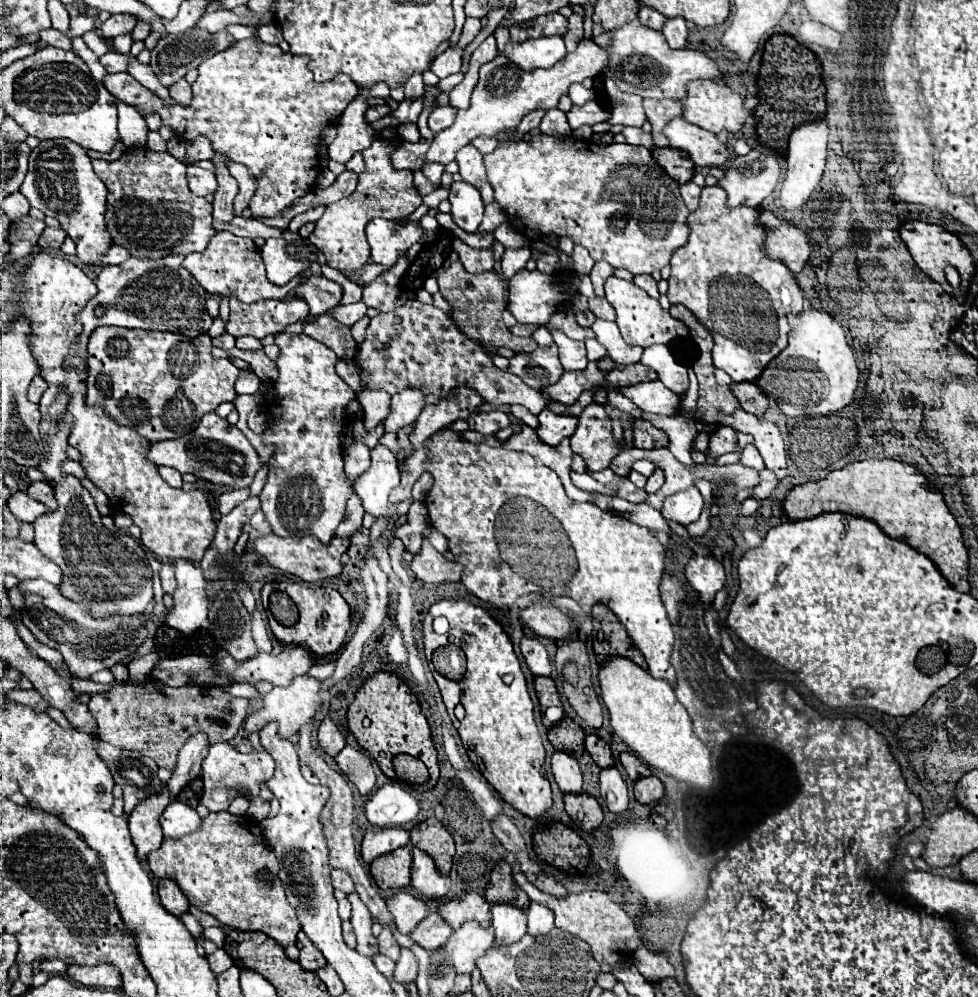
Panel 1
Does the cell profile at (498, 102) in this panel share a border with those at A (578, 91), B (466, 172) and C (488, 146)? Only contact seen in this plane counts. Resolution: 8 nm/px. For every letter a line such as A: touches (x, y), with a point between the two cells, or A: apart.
A: touches (571, 85)
B: touches (460, 148)
C: touches (485, 136)

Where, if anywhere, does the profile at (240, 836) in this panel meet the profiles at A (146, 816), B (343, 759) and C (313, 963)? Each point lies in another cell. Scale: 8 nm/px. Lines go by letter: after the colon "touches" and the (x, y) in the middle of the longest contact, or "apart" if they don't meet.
A: touches (156, 849)
B: apart
C: touches (296, 936)

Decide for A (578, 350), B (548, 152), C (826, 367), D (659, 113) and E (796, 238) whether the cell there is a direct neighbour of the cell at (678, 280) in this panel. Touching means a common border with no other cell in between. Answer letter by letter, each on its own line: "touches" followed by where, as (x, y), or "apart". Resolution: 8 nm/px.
A: apart
B: touches (685, 242)
C: touches (785, 346)
D: apart
E: touches (763, 242)

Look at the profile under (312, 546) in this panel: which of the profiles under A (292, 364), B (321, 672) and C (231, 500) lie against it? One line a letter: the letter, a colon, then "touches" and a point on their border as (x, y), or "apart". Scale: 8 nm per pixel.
A: touches (304, 536)
B: apart
C: apart

